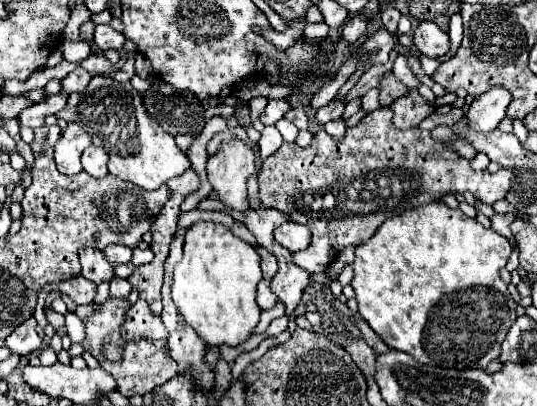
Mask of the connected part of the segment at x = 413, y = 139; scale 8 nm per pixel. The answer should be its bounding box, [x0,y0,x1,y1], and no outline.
[257,108,511,274]

